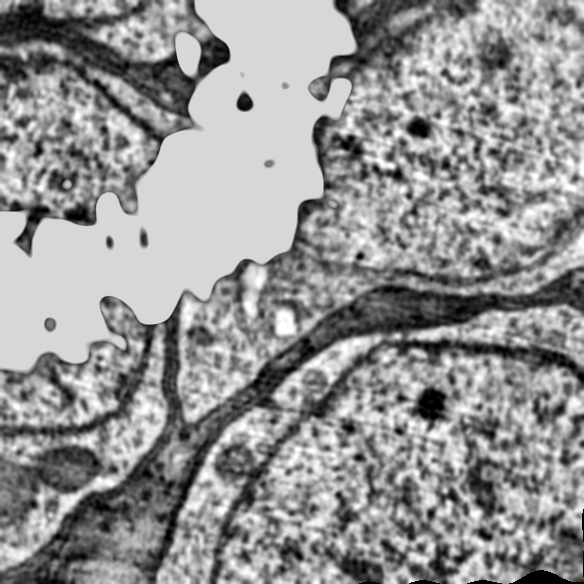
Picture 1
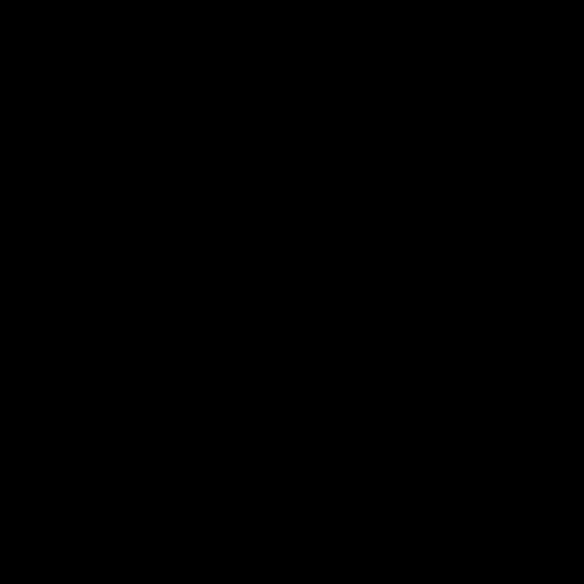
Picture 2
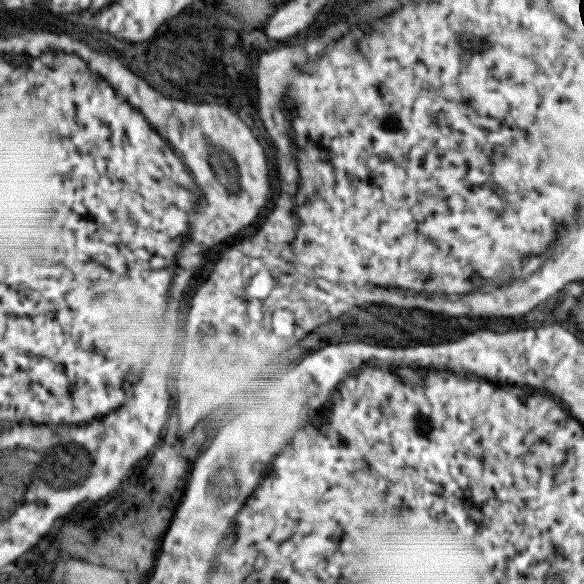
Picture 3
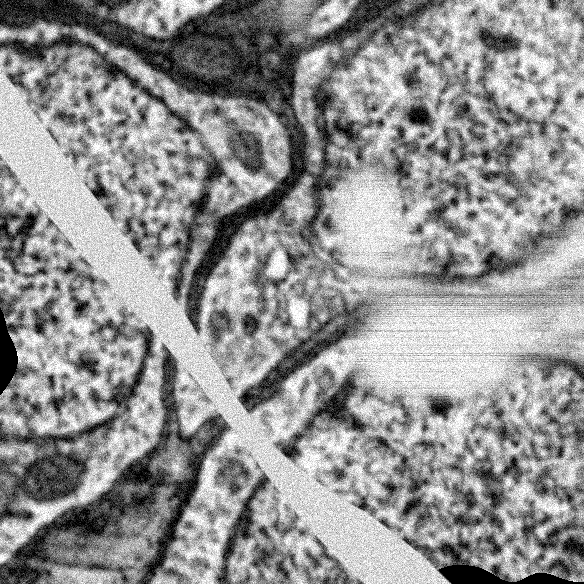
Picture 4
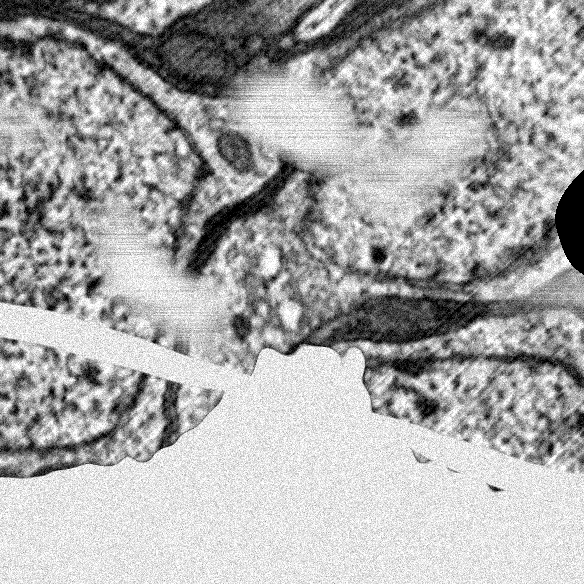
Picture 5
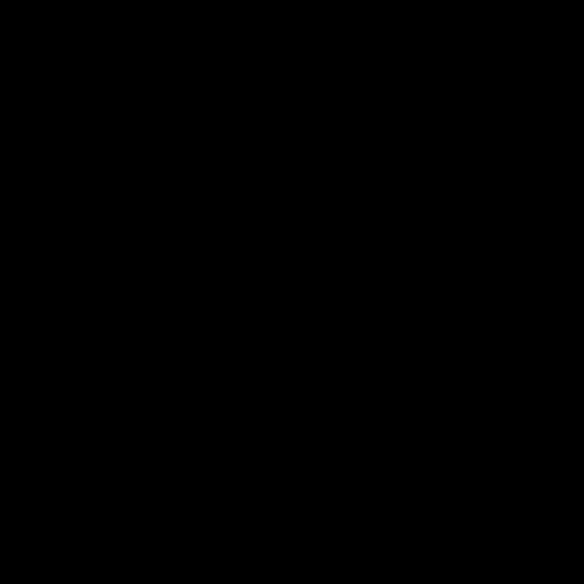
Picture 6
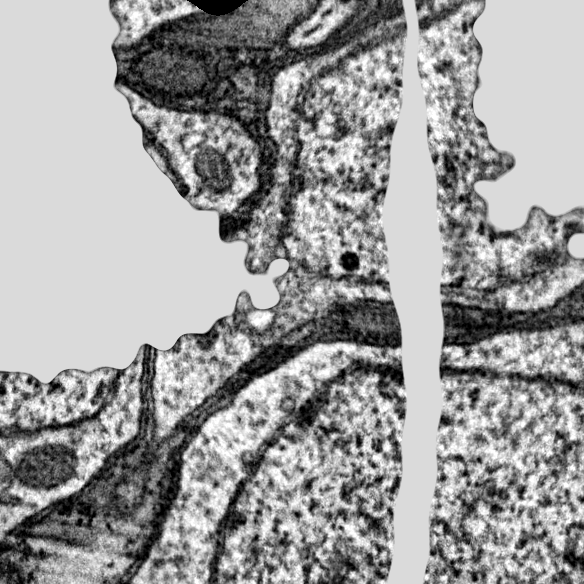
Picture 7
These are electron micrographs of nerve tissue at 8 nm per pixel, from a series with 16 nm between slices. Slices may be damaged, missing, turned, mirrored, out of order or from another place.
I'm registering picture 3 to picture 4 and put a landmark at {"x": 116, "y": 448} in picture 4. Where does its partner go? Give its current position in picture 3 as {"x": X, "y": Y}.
{"x": 122, "y": 440}

